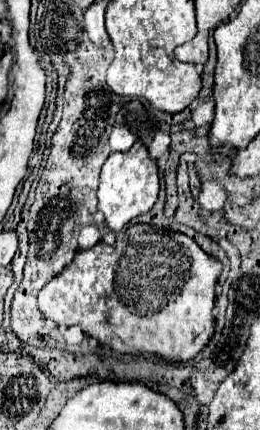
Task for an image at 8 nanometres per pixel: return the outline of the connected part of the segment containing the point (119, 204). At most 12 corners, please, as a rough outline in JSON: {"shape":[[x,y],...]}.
{"shape":[[136,142],[102,166],[98,210],[112,232],[152,210],[158,168]]}

